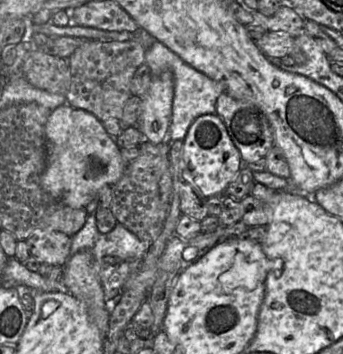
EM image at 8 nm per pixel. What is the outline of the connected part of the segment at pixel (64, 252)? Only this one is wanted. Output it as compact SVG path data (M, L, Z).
M36 229L25 239L30 255L40 263L64 266L69 258L72 237L53 229Z

